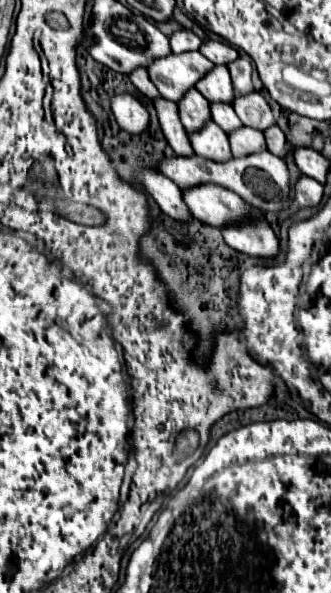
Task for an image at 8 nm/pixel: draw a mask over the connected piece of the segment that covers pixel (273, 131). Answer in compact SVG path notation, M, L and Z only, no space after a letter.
M271 126L265 130L265 140L267 140L267 148L273 150L273 154L279 154L279 158L285 158L289 154L289 146L285 140L285 134L281 132L279 126Z

